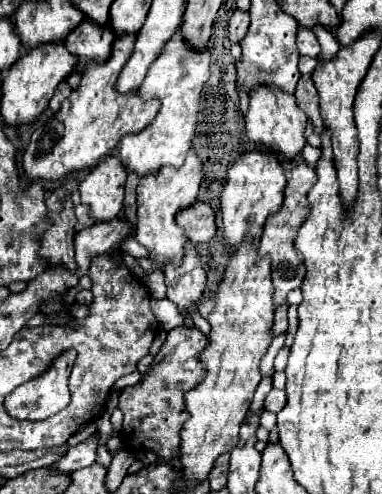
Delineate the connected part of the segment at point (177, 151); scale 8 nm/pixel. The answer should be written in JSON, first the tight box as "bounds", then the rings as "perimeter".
{"bounds":[117,32,209,178],"perimeter":[[[177,32],[171,44],[165,46],[165,52],[161,52],[159,60],[155,60],[155,64],[149,68],[145,84],[141,84],[139,88],[141,98],[157,98],[161,102],[155,122],[139,134],[125,136],[119,144],[117,156],[129,174],[133,172],[139,178],[145,178],[147,174],[155,176],[165,166],[173,168],[183,166],[195,134],[201,88],[207,78],[209,78],[209,52],[193,52]]]}

